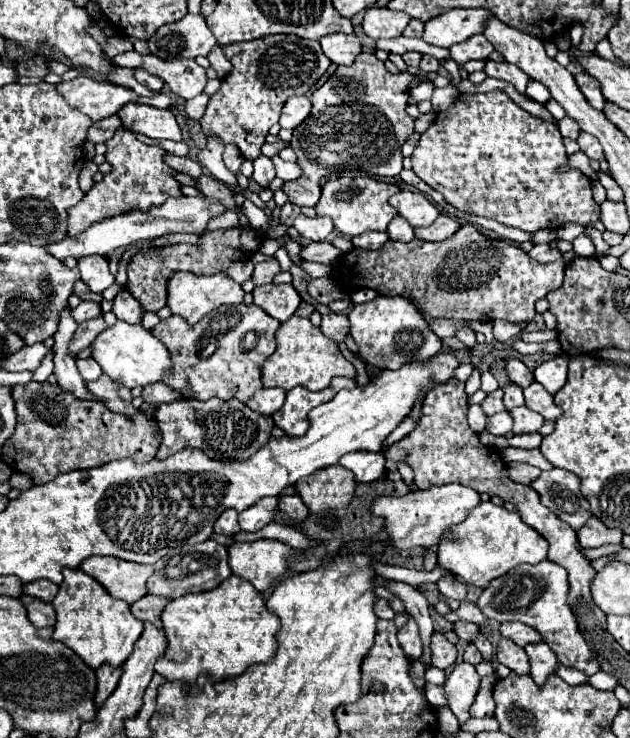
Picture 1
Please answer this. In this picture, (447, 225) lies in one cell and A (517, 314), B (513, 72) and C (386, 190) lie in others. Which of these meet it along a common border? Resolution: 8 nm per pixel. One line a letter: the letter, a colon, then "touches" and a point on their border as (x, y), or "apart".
A: touches (438, 240)
B: apart
C: apart

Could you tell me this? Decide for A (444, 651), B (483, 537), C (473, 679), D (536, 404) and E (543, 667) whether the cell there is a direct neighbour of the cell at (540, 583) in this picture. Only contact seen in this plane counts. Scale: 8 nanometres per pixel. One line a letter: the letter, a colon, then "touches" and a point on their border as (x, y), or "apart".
A: apart
B: touches (510, 570)
C: apart
D: apart
E: touches (552, 650)

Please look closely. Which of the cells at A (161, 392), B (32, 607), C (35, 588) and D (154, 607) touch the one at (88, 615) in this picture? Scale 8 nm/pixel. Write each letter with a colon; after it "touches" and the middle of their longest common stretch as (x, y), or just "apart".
A: apart
B: touches (55, 614)
C: touches (56, 593)
D: touches (134, 615)

